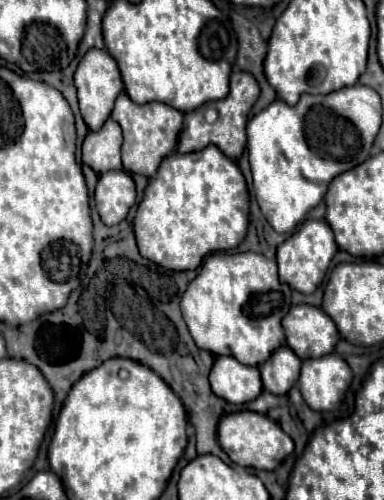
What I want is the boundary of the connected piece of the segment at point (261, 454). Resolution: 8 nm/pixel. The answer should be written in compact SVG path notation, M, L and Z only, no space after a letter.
M236 411L222 415L218 423L218 443L234 463L266 471L276 469L282 459L294 451L294 441L282 431L282 427L278 427L278 423L268 415L254 411Z

